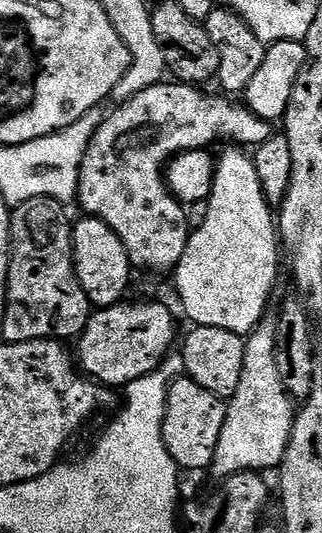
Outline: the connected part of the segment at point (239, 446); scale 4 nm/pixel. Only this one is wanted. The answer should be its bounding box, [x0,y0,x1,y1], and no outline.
[213,315,297,479]

